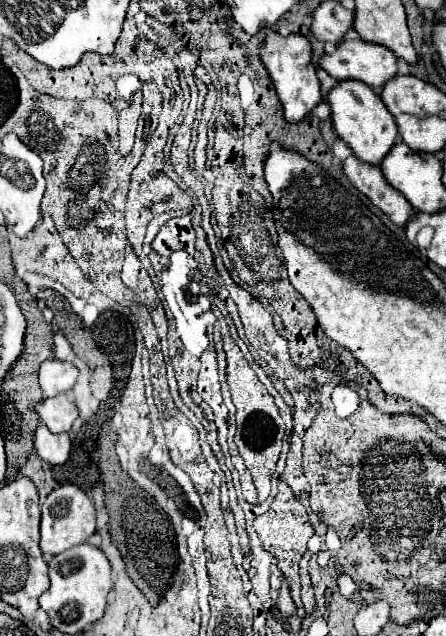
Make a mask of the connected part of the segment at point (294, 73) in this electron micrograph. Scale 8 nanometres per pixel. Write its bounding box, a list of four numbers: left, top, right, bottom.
[258,30,322,122]

